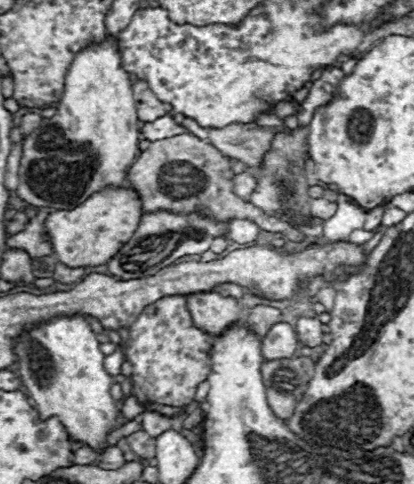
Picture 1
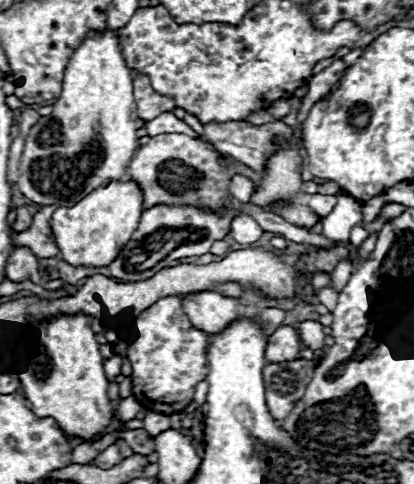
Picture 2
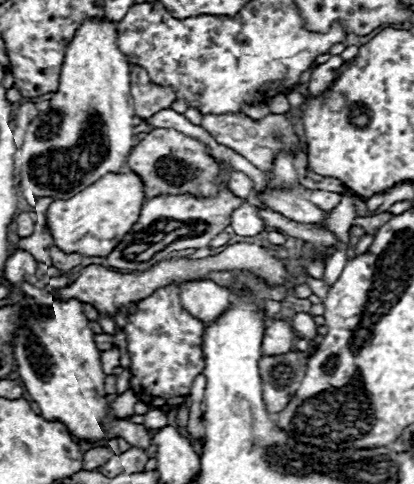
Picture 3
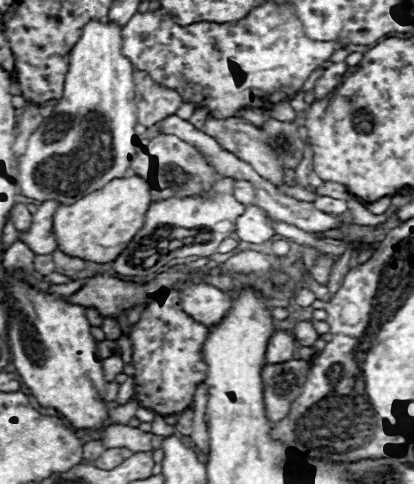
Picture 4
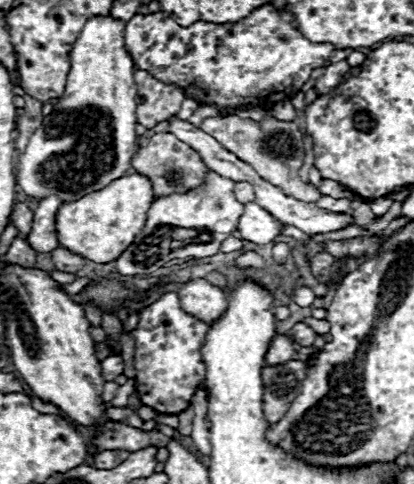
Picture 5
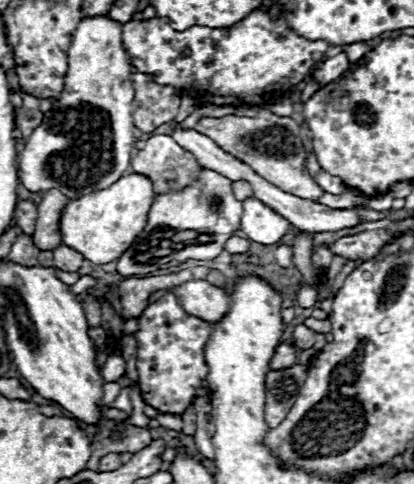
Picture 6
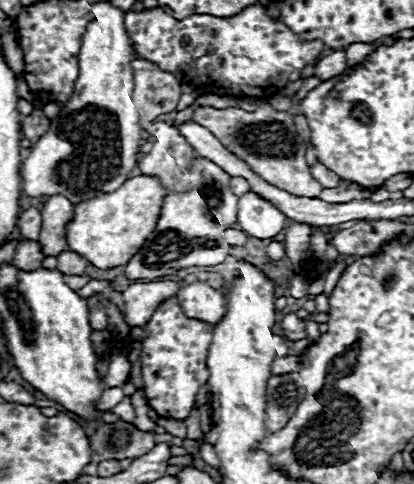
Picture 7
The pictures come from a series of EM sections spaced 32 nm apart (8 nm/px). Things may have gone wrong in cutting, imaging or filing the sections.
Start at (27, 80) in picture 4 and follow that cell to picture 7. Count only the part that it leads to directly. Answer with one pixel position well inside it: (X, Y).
(51, 34)

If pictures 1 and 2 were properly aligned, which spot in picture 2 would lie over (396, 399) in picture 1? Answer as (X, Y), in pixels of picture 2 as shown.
(395, 402)

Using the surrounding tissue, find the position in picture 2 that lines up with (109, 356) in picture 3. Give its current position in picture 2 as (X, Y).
(111, 365)

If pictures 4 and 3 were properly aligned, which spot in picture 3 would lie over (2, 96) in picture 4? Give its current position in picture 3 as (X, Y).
(0, 89)

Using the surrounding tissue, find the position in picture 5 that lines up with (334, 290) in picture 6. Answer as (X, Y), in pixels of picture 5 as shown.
(333, 290)

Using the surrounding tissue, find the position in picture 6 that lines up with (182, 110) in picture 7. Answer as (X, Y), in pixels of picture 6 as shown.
(183, 120)

